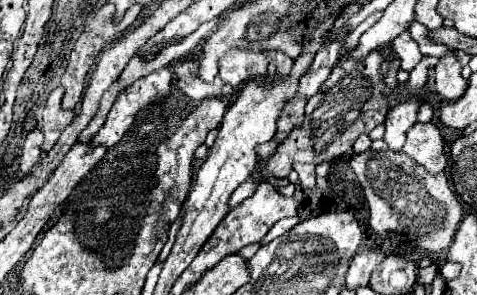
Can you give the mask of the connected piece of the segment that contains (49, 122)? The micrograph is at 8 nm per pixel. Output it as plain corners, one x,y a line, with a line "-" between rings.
57,87
47,103
44,105
42,113
42,125
40,126
43,135
45,135
45,141
43,141
43,151
47,153
49,149
53,149
53,145
57,143
57,137
61,135
61,131
73,121
75,117
75,111
63,111
61,109
61,95
63,95
63,89

